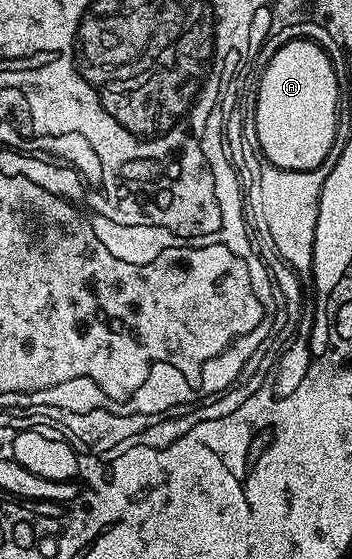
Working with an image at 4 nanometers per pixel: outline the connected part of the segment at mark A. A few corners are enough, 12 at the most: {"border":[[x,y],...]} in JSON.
{"border":[[288,45],[260,93],[260,141],[292,169],[332,141],[324,53]]}

